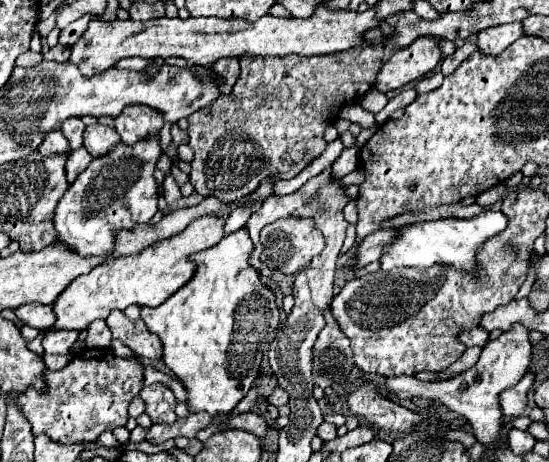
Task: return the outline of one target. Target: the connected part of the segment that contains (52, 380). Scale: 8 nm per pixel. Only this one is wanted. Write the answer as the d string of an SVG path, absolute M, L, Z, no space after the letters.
M85 349L75 353L63 369L47 369L45 383L49 387L45 393L29 389L17 397L21 411L33 425L33 435L45 433L61 445L83 443L127 423L127 407L143 389L143 367L137 359L121 359L111 349Z

